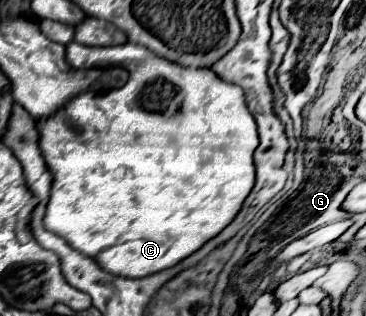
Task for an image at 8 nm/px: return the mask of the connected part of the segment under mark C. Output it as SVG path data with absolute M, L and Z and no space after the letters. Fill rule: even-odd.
M69 43L67 45L67 63L73 69L93 69L93 67L123 67L129 71L129 79L123 87L111 89L111 91L81 91L73 99L69 99L61 111L63 113L53 113L47 119L37 121L37 133L39 133L39 149L41 155L51 171L53 183L51 183L51 199L47 205L45 213L45 227L57 235L61 235L71 247L77 251L89 255L89 257L99 257L99 263L103 269L109 273L121 275L121 277L145 277L153 275L157 271L163 271L167 267L173 267L193 251L197 251L205 241L215 237L235 215L239 213L243 199L249 195L253 183L255 183L255 167L253 167L253 153L259 145L257 137L257 125L253 115L247 109L247 103L243 99L243 89L235 83L223 81L219 75L215 75L213 69L199 69L199 67L185 67L175 61L163 59L157 53L149 51L143 45L137 43L123 43L115 47L87 47L79 43Z

